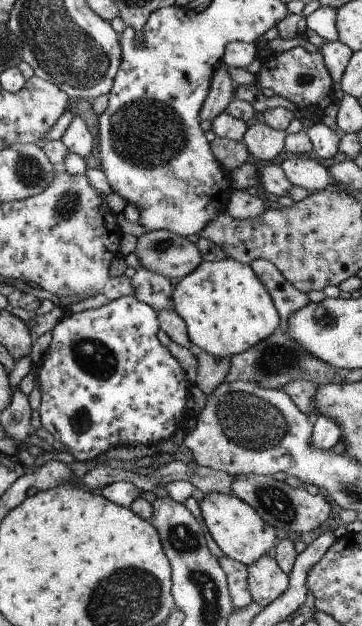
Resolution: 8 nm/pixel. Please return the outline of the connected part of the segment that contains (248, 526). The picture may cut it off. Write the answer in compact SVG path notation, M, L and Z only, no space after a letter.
M212 492L206 494L199 502L199 509L208 528L208 533L216 545L222 549L224 556L231 557L247 567L262 557L262 554L267 554L270 548L276 545L277 538L282 535L270 524L267 524L250 505L232 493Z

